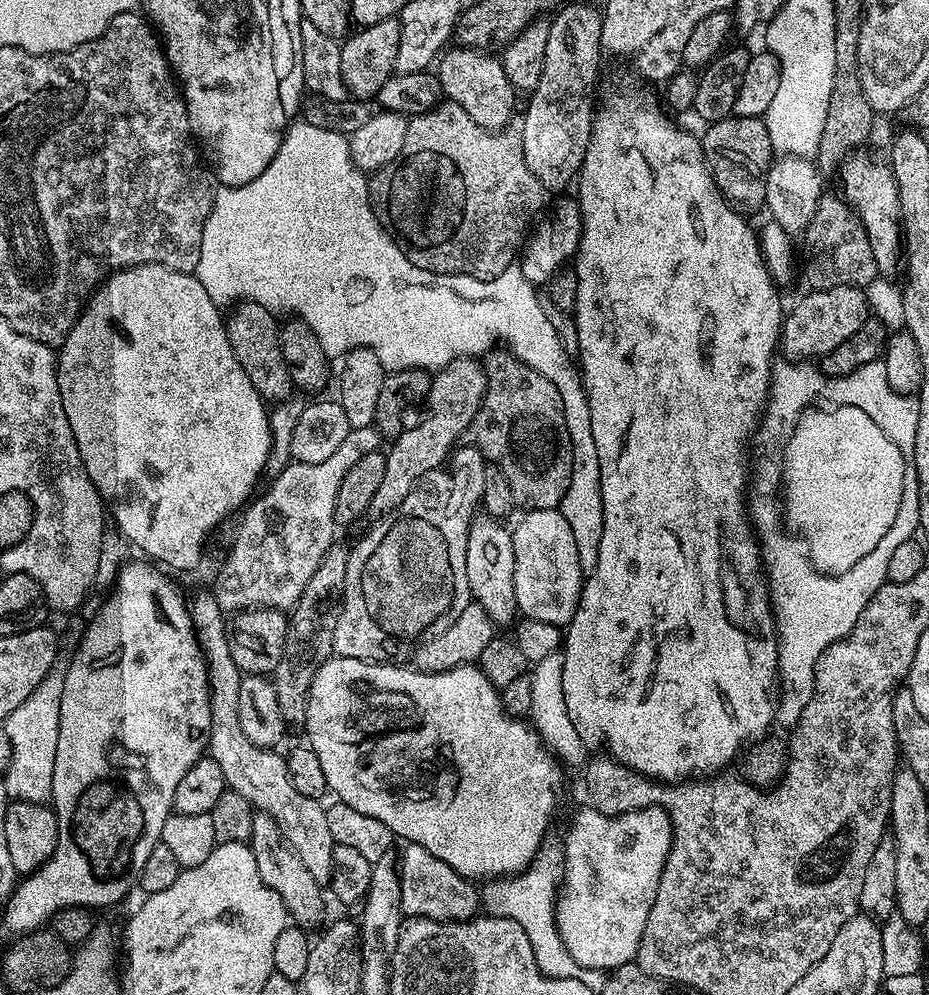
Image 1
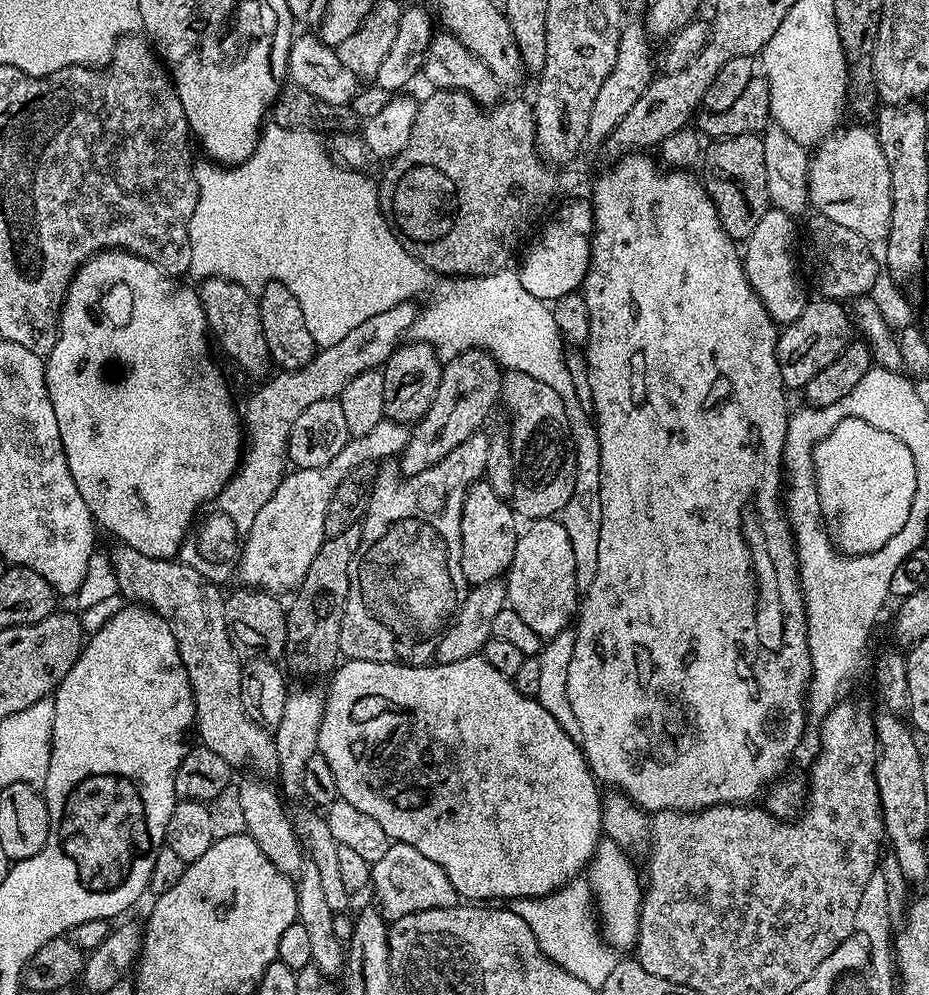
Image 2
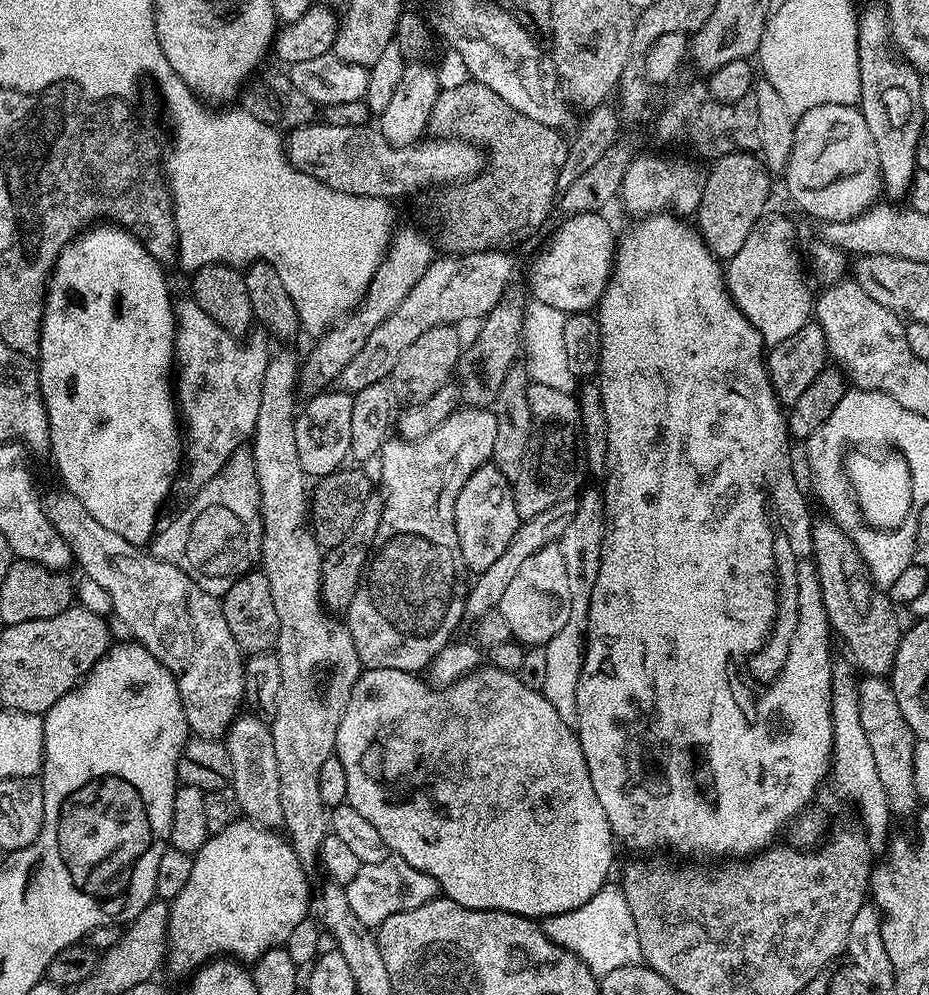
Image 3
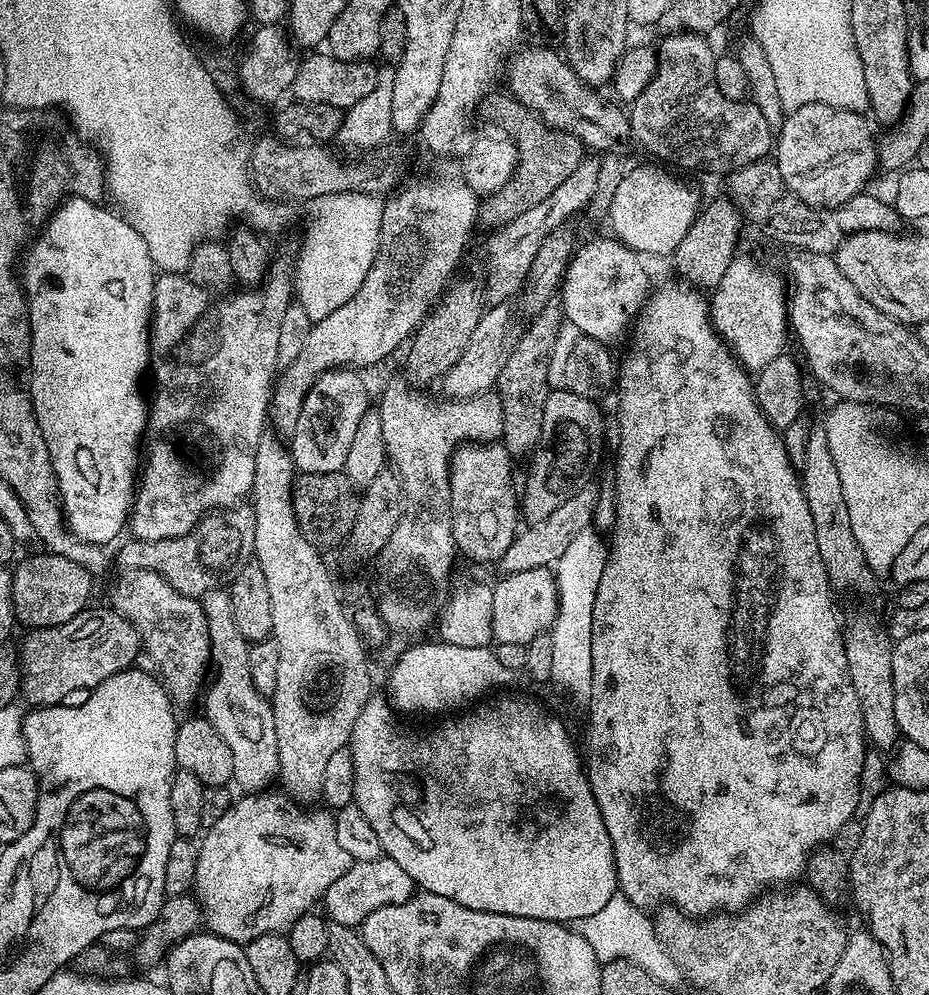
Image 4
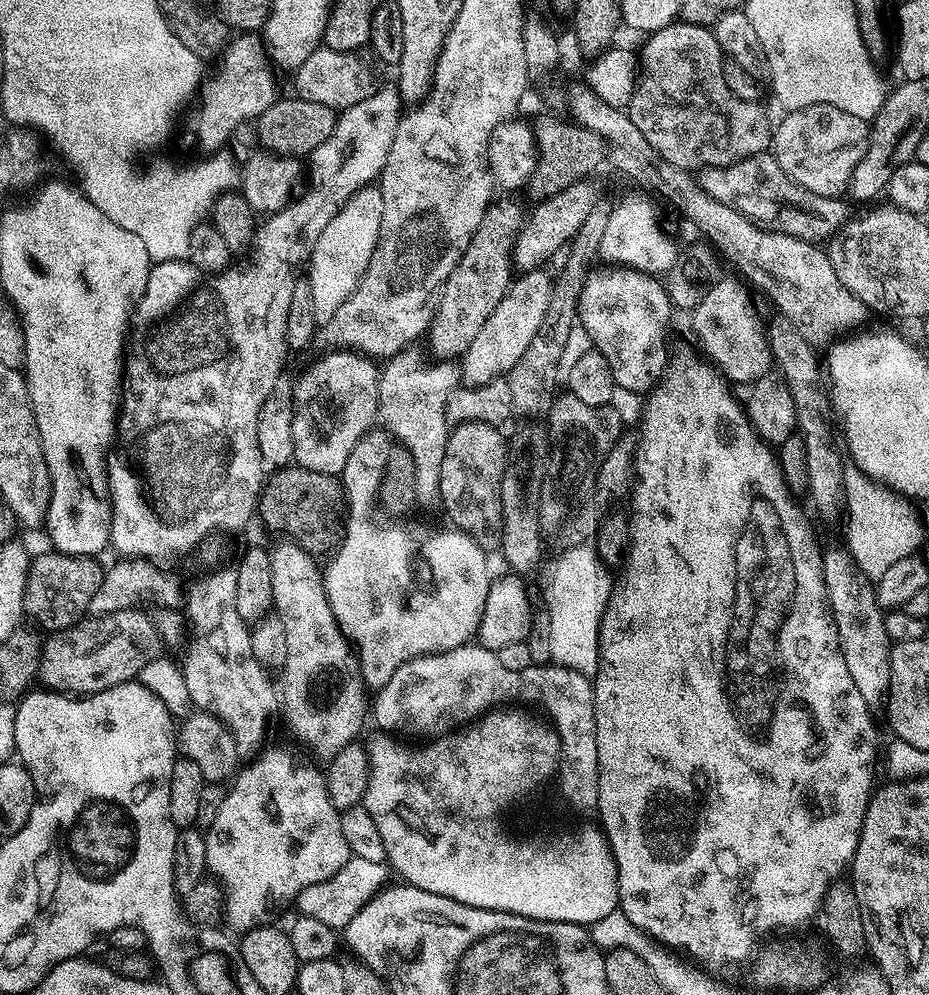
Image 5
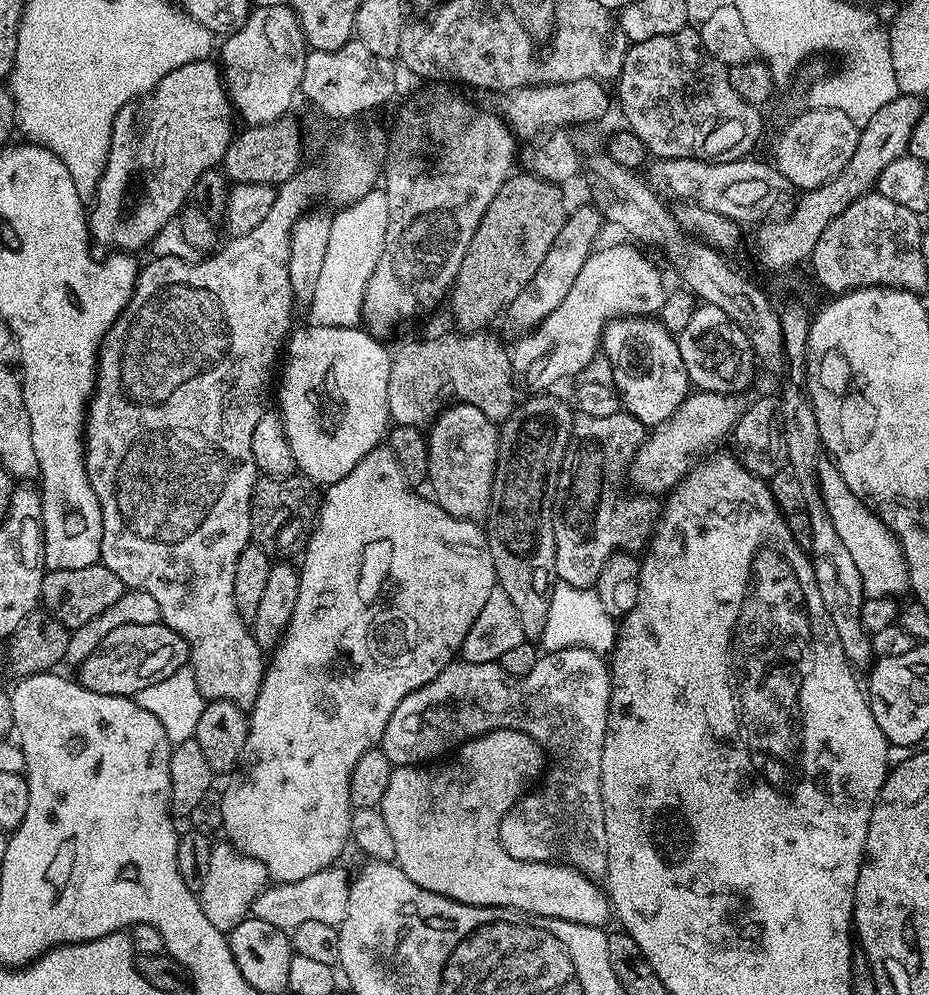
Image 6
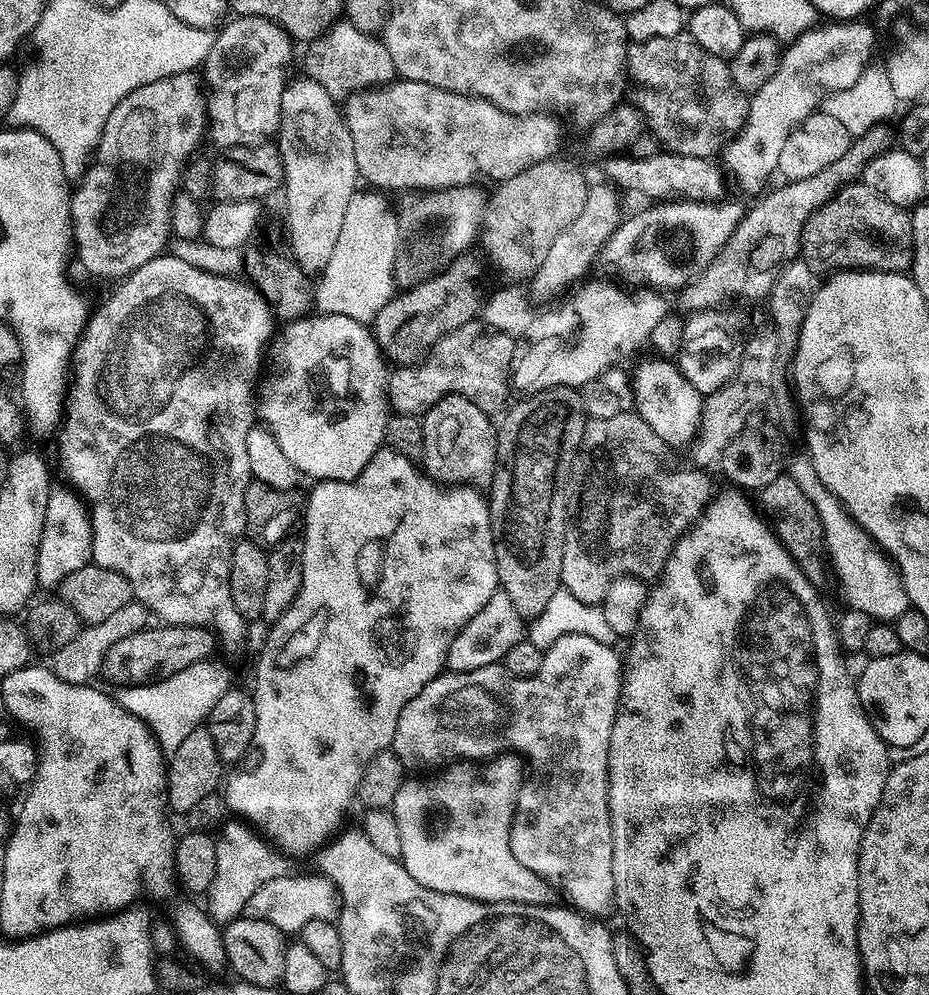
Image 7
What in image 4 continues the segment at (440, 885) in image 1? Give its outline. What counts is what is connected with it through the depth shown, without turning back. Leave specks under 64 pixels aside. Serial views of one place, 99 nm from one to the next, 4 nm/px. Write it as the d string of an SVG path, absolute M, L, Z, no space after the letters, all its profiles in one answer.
M383 855L376 860L357 860L336 877L334 886L330 886L322 897L323 911L333 924L359 929L365 918L374 914L382 906L394 906L412 899L417 895L416 884L390 857Z

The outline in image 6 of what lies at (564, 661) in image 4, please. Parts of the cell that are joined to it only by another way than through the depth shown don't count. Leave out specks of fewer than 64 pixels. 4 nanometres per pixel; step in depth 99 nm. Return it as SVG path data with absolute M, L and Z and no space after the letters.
M557 582L552 585L550 618L546 618L546 630L542 630L539 643L544 652L557 652L563 648L585 648L591 652L608 654L616 644L617 627L617 617L606 612L596 590Z

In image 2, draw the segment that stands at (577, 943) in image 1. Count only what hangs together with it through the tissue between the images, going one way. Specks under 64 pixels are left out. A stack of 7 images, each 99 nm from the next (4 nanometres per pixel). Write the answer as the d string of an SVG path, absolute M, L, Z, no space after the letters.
M611 838L601 839L586 869L587 887L592 893L595 911L604 919L602 936L613 949L635 949L640 929L640 907L644 901L642 876L636 873L632 860L620 849L621 845Z

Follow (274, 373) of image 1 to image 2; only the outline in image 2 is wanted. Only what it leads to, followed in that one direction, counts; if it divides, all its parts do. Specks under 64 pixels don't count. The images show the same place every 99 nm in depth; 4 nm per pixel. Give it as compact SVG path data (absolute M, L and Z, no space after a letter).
M209 276L199 285L200 301L208 319L211 335L220 339L224 352L244 372L252 376L263 377L268 363L274 360L273 349L266 342L262 328L260 302L253 289L243 288L238 282L224 280L220 276Z

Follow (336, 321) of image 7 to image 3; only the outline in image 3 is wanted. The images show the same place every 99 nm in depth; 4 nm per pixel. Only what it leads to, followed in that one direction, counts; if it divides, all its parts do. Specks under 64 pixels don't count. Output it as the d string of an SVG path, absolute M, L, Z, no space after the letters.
M326 390L317 391L320 393L305 408L303 405L299 409L296 418L298 462L302 462L302 470L308 478L319 478L337 471L350 456L350 413L354 411L352 396L343 390L322 391Z

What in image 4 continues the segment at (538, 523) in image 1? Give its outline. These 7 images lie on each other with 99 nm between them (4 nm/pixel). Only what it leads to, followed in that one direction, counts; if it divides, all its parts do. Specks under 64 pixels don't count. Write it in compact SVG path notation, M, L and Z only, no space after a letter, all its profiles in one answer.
M535 568L510 572L499 577L501 580L492 588L492 639L496 644L518 642L528 644L534 638L545 635L556 620L558 610L558 590L555 575L548 568Z

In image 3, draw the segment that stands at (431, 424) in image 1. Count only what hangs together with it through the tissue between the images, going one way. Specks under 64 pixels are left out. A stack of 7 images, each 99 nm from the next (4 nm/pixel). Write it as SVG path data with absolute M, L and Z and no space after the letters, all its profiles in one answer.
M515 290L509 291L483 317L479 325L480 337L472 345L465 347L456 364L455 375L462 389L462 400L465 405L473 408L486 408L495 405L498 390L502 390L502 382L506 374L517 363L516 355L522 352L522 337L524 334L524 313L526 300L523 300Z

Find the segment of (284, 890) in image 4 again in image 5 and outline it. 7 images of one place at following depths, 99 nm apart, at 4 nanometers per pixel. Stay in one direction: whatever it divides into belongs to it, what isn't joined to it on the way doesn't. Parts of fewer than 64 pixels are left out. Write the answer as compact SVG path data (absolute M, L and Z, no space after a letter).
M261 747L255 753L254 758L249 759L237 771L228 788L226 798L218 805L218 814L214 818L214 826L207 829L204 838L208 872L212 873L219 881L222 881L222 886L226 893L226 920L229 920L237 928L237 933L240 934L248 932L252 928L267 925L269 923L268 915L271 914L272 907L275 904L280 904L283 900L288 900L288 902L295 901L298 893L306 890L306 886L314 886L314 882L326 882L326 878L330 878L334 874L338 874L338 870L342 870L346 859L346 849L344 847L344 839L342 838L342 822L338 818L338 810L334 806L334 802L330 802L328 781L325 773L321 769L319 772L312 764L303 764L302 761L295 760L284 748L268 747Z

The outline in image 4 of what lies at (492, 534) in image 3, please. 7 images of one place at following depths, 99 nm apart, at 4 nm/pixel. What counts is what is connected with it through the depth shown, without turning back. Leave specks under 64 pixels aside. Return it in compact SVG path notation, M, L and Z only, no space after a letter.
M500 442L460 445L450 465L450 510L457 553L476 564L495 565L510 550L521 523L518 492L512 489L514 457Z

